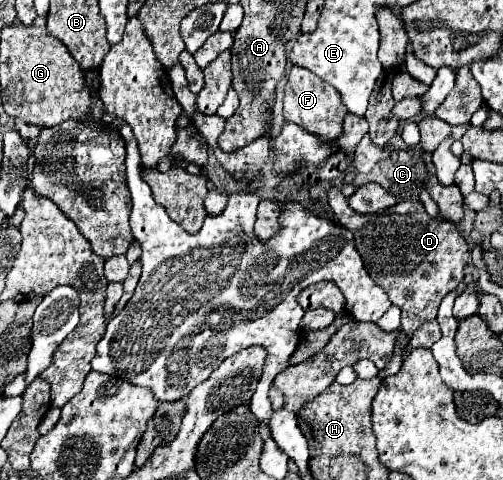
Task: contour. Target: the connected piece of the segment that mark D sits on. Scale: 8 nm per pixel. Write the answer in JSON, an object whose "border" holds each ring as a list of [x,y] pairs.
{"border":[[[337,187],[327,191],[327,199],[333,217],[353,233],[355,249],[367,273],[385,289],[391,303],[401,309],[401,329],[413,335],[421,323],[433,321],[441,299],[463,281],[463,269],[471,257],[465,237],[457,233],[457,225],[431,219],[419,199],[401,201],[381,213],[367,215],[353,211]]]}

